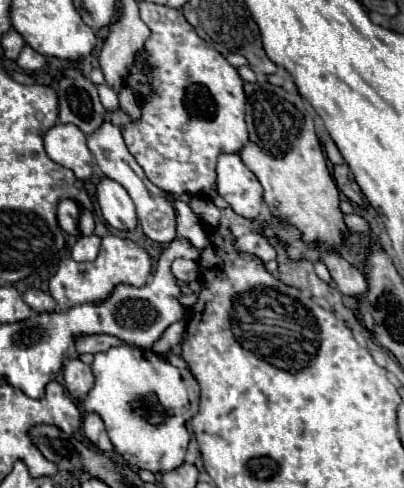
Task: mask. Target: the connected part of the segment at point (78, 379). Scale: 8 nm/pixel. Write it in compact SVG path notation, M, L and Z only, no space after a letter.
M67 359L65 361L63 379L65 379L65 389L69 391L71 399L83 399L95 381L91 367L85 365L81 359Z

